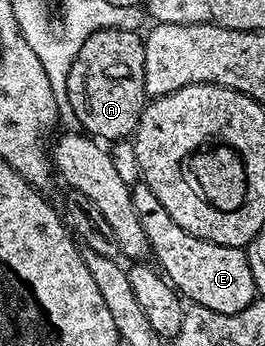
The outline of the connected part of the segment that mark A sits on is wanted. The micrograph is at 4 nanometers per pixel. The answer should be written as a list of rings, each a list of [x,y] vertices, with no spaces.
[[[120,26],[117,28],[101,28],[96,30],[84,46],[80,46],[80,54],[72,62],[72,70],[68,70],[66,79],[68,102],[72,102],[72,110],[76,110],[78,128],[85,135],[97,138],[102,142],[113,142],[133,137],[134,131],[148,103],[144,90],[144,40],[138,32],[129,32]]]

